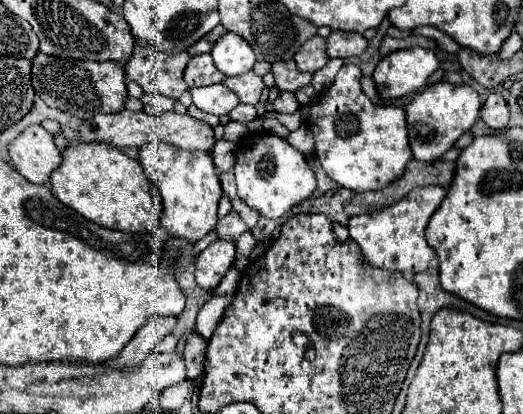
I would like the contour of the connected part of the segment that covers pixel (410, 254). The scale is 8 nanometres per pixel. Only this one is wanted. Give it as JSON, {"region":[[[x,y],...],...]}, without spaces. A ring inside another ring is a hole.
{"region":[[[438,185],[418,187],[416,191],[410,191],[398,203],[372,211],[372,215],[364,213],[364,215],[350,217],[348,221],[350,237],[360,245],[366,261],[372,267],[394,271],[394,273],[400,271],[404,277],[414,277],[416,273],[426,271],[436,255],[434,249],[424,239],[424,227],[428,219],[432,217],[432,213],[438,209],[444,195],[446,195],[446,189]]]}

